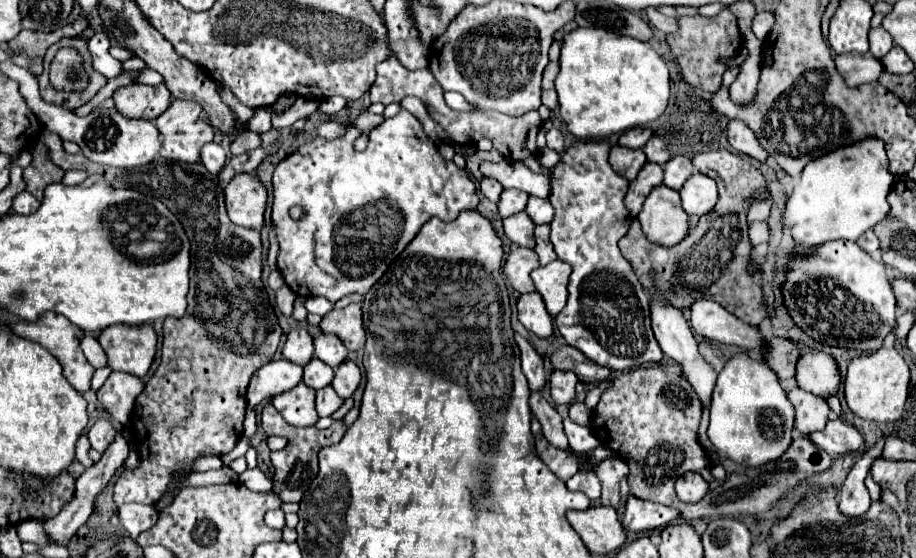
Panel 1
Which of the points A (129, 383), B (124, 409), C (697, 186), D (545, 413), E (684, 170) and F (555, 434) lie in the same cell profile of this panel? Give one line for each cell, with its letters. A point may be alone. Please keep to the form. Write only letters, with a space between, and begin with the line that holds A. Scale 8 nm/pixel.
A B
C
D F
E

